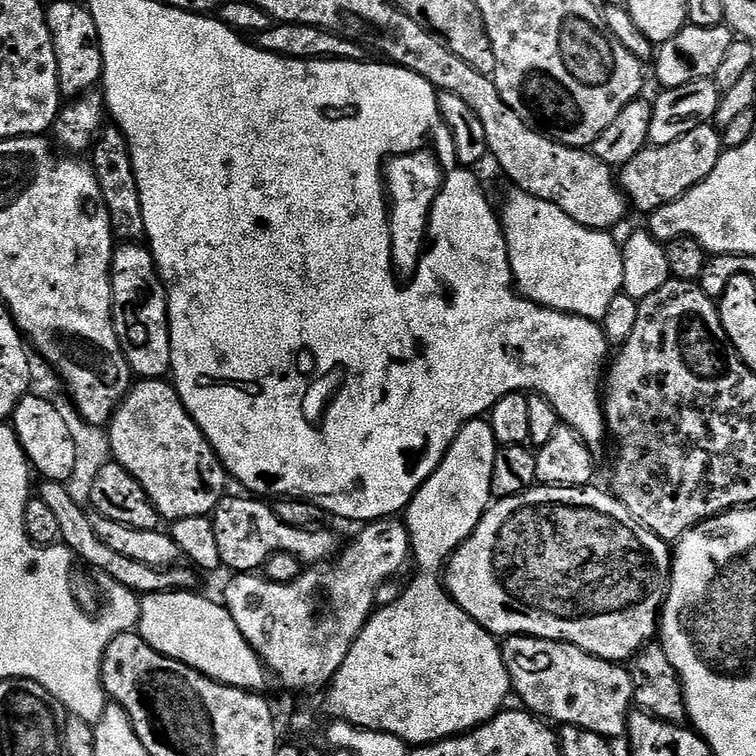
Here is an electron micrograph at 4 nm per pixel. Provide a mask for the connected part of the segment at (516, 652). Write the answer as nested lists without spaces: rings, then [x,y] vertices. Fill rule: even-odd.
[[[510,636],[503,641],[504,665],[512,680],[512,688],[520,695],[527,711],[545,721],[557,720],[557,725],[573,724],[590,730],[599,736],[609,738],[623,737],[628,730],[628,718],[634,708],[632,699],[632,679],[627,667],[619,663],[603,660],[565,644],[563,640],[540,640],[536,636]]]

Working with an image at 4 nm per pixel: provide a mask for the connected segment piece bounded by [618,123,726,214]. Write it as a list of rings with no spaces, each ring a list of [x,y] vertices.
[[[711,123],[703,124],[666,146],[649,146],[634,154],[634,158],[619,169],[620,189],[635,211],[637,208],[643,214],[651,214],[679,196],[685,196],[691,188],[698,186],[698,182],[705,180],[710,170],[718,166],[718,158],[725,150],[721,133]]]

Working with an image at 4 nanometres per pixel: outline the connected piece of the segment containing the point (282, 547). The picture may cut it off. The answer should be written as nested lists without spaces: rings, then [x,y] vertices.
[[[225,495],[211,515],[214,534],[218,537],[220,563],[225,569],[233,568],[231,571],[236,574],[252,574],[263,569],[264,563],[279,552],[290,554],[304,566],[320,566],[337,555],[336,536],[327,532],[327,527],[313,530],[286,526],[282,518],[274,514],[271,503],[244,496]]]

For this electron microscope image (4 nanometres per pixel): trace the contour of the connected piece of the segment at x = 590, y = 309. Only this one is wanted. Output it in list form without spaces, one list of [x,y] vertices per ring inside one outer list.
[[[517,188],[512,192],[504,208],[501,207],[500,217],[516,290],[525,300],[533,301],[544,308],[586,317],[587,320],[603,321],[611,299],[621,295],[623,291],[624,260],[619,241],[616,242],[609,231],[594,231],[574,222],[564,210],[553,203],[540,201]]]

